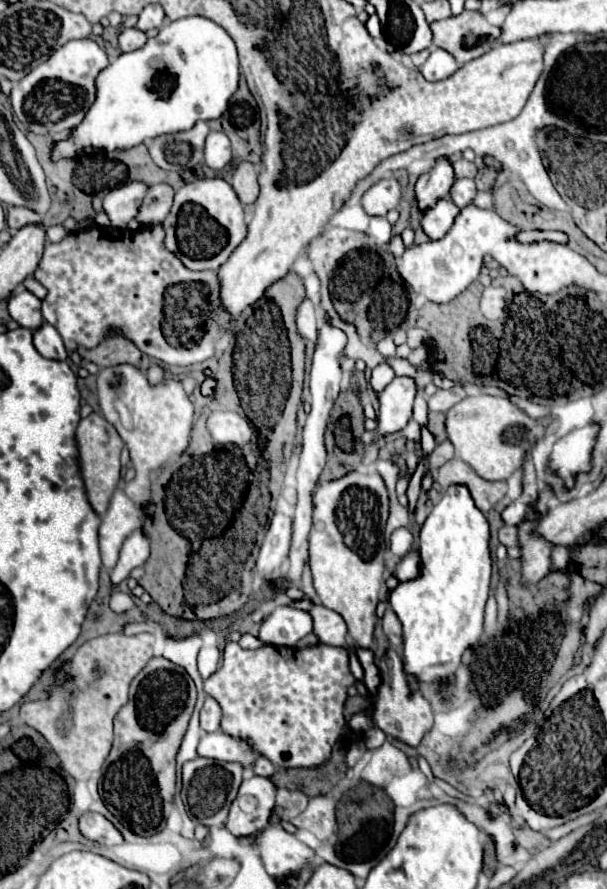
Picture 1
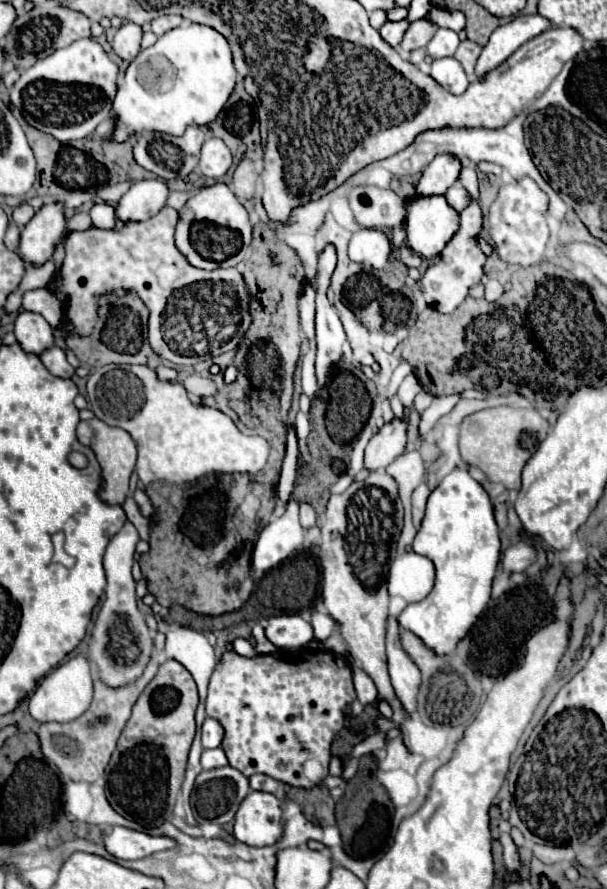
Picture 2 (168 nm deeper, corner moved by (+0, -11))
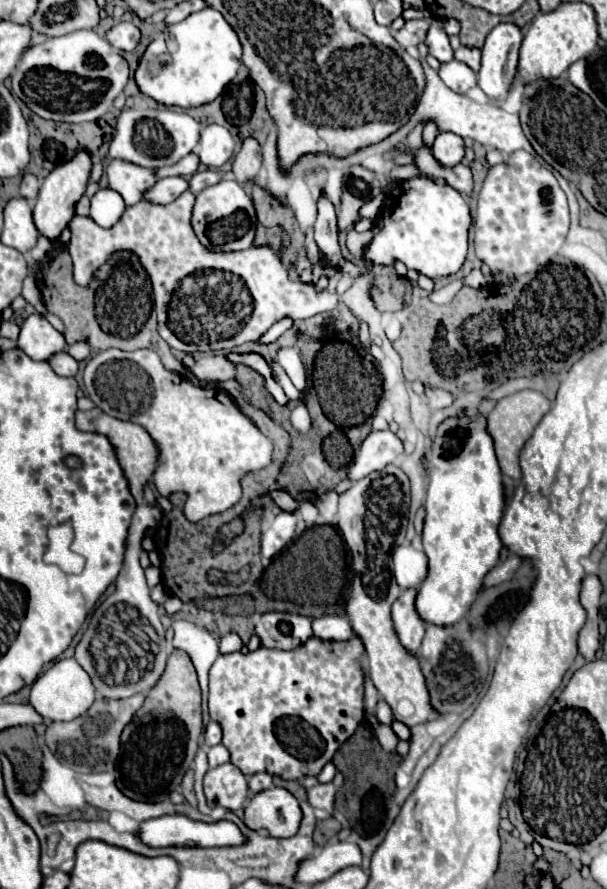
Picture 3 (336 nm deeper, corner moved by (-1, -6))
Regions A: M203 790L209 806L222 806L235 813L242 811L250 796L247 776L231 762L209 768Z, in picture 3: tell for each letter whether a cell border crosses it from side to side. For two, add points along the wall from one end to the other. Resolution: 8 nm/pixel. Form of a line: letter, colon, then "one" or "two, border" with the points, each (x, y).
A: one

